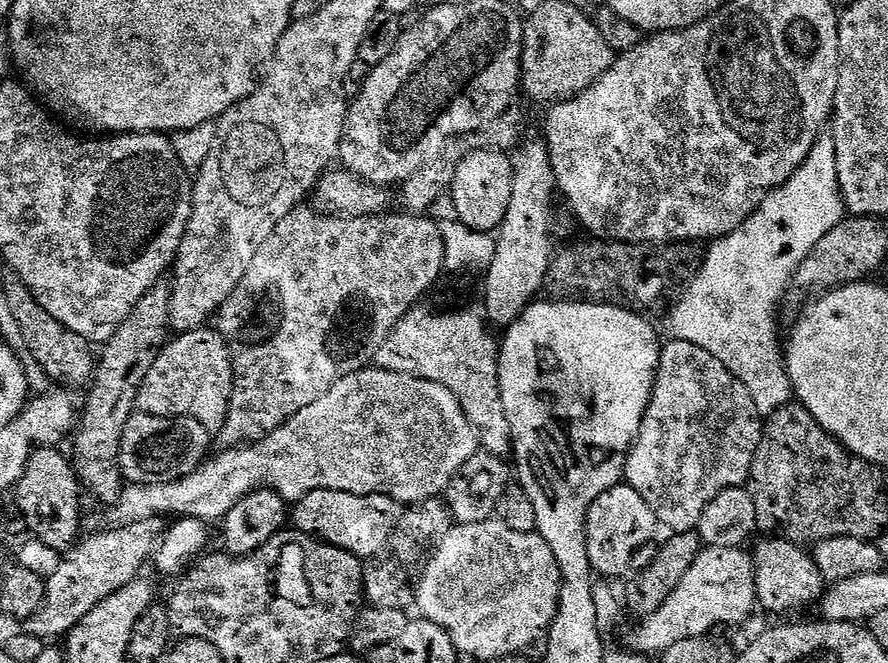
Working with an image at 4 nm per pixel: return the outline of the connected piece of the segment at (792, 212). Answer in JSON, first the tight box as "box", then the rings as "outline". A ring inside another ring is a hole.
{"box":[704,134,846,418],"outline":[[[824,134],[817,139],[810,150],[812,168],[797,168],[793,176],[779,188],[767,193],[760,207],[749,216],[748,221],[735,228],[731,236],[752,236],[748,244],[752,244],[752,260],[760,260],[760,268],[756,272],[736,272],[736,280],[732,280],[732,304],[728,304],[728,312],[724,312],[724,336],[720,336],[720,348],[704,348],[713,355],[722,366],[729,370],[744,389],[745,397],[753,411],[762,418],[767,418],[782,406],[793,401],[792,380],[787,369],[787,357],[783,341],[780,342],[778,332],[778,308],[790,289],[790,282],[800,264],[804,263],[811,251],[838,226],[846,216],[844,197],[841,193],[839,180],[832,180],[832,157],[835,156],[834,142],[831,135]]]}

